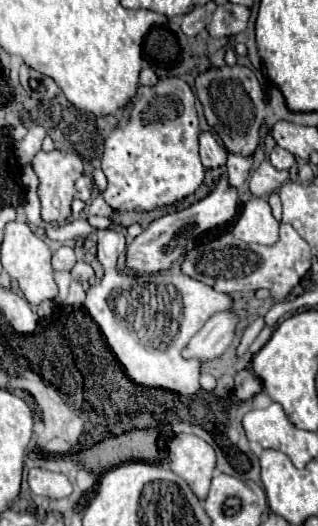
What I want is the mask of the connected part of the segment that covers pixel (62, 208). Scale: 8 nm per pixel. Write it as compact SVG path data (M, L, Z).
M37 152L33 170L39 176L41 216L45 222L65 222L71 216L75 182L83 174L83 164L73 152Z

